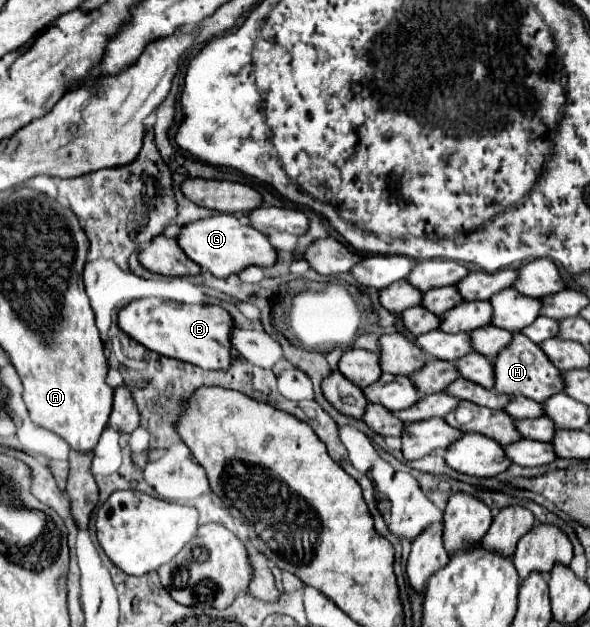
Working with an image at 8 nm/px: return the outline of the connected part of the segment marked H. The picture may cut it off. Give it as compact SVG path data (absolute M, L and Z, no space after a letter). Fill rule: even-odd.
M514 333L512 341L494 359L494 389L498 393L524 395L536 403L544 403L552 397L552 393L560 391L560 371L554 369L536 343L528 341L528 337L520 337L520 333Z

